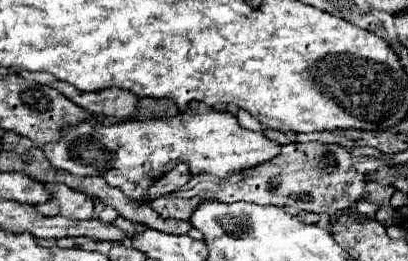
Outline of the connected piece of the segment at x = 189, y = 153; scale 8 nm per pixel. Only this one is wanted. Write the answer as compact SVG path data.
M191 106L187 114L181 112L179 116L171 120L155 118L151 122L123 122L123 124L113 124L113 126L105 126L99 120L81 122L79 126L63 128L61 142L45 146L45 156L55 168L67 170L77 176L103 176L107 184L121 188L123 194L131 200L145 200L147 188L153 184L151 174L165 174L179 162L185 162L193 174L207 172L217 178L229 178L231 174L239 174L243 170L249 170L253 166L273 160L275 156L279 156L279 152L281 152L281 146L269 140L263 132L245 130L243 126L239 126L237 116L233 116L231 112L219 112L209 106Z

